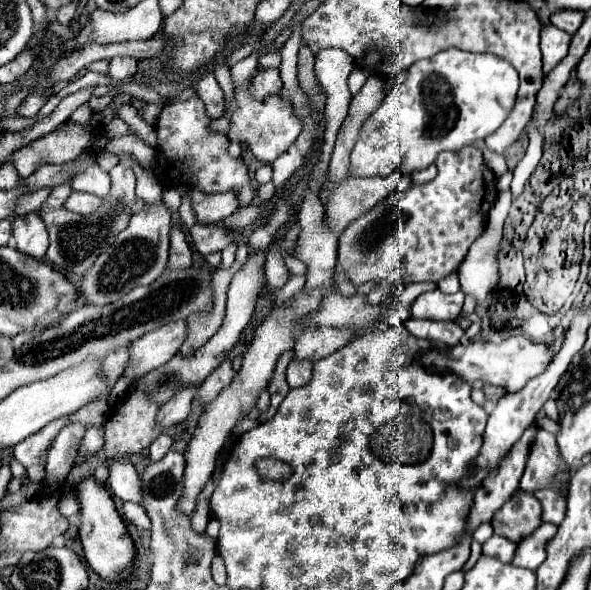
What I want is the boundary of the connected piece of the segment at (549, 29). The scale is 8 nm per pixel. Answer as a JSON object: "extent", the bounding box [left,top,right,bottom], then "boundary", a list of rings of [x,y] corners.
{"extent":[541,26,573,76],"boundary":[[[545,26],[545,30],[541,30],[541,52],[543,52],[543,74],[545,76],[567,56],[571,38],[573,38],[571,34],[555,26]]]}

